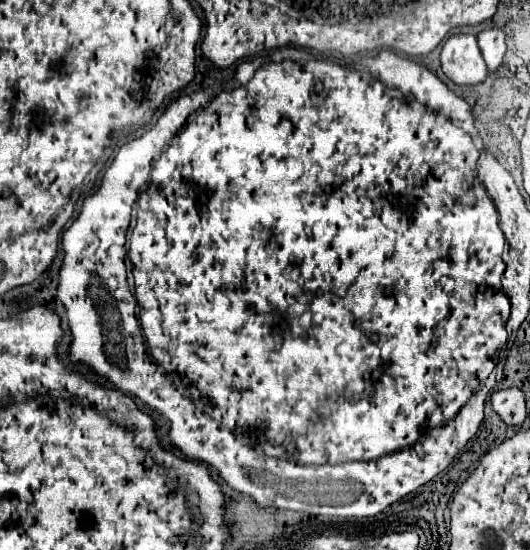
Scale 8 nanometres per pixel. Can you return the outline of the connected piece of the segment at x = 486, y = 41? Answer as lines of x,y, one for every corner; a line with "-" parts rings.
488,28
478,34
478,46
490,72
496,72
506,52
506,34
498,28

